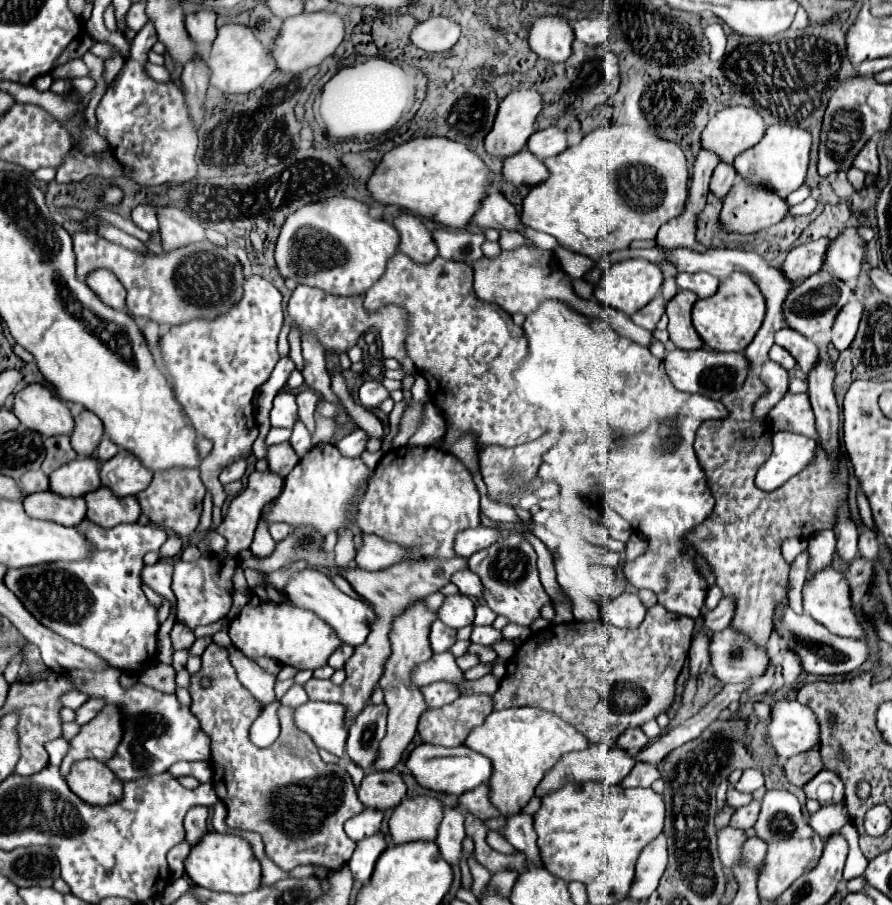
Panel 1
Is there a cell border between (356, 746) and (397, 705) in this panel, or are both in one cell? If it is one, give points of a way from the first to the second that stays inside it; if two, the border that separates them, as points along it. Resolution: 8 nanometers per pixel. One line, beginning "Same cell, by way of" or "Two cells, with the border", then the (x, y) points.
Two cells, with the border (372, 768), (373, 765), (376, 763), (377, 757), (379, 756), (380, 742), (384, 739), (384, 736), (386, 736), (387, 734), (388, 707), (385, 703)

